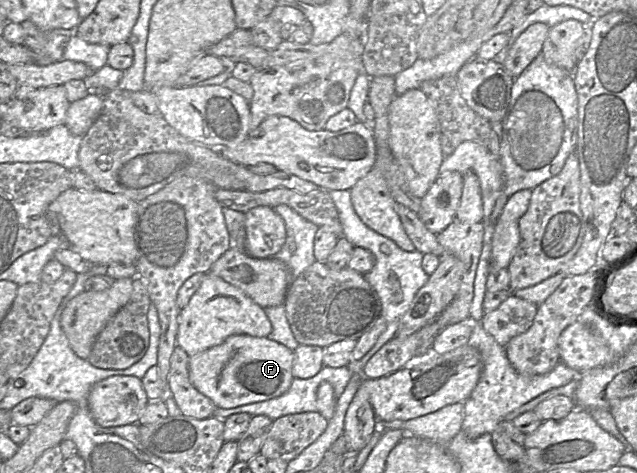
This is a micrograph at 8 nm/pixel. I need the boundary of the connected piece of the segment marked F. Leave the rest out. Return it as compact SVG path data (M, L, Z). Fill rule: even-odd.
M232 335L221 344L213 346L189 359L189 380L217 408L230 409L250 403L276 398L285 393L293 381L294 351L268 337Z

